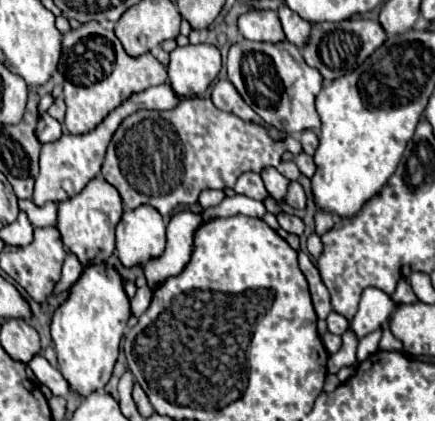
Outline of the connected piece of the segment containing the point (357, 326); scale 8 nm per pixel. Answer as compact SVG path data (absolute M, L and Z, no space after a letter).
M369 287L361 295L359 311L351 319L349 329L355 333L357 339L361 339L361 337L369 335L371 331L379 329L383 319L387 319L395 307L397 305L391 301L389 295L385 295L383 291L375 289L375 287Z

